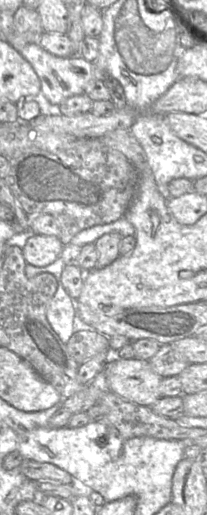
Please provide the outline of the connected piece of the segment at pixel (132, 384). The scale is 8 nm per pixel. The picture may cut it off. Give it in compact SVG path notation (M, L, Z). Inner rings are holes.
M112 355L104 369L108 389L121 398L142 406L152 406L161 398L159 386L162 377L153 371L149 361L120 359Z

